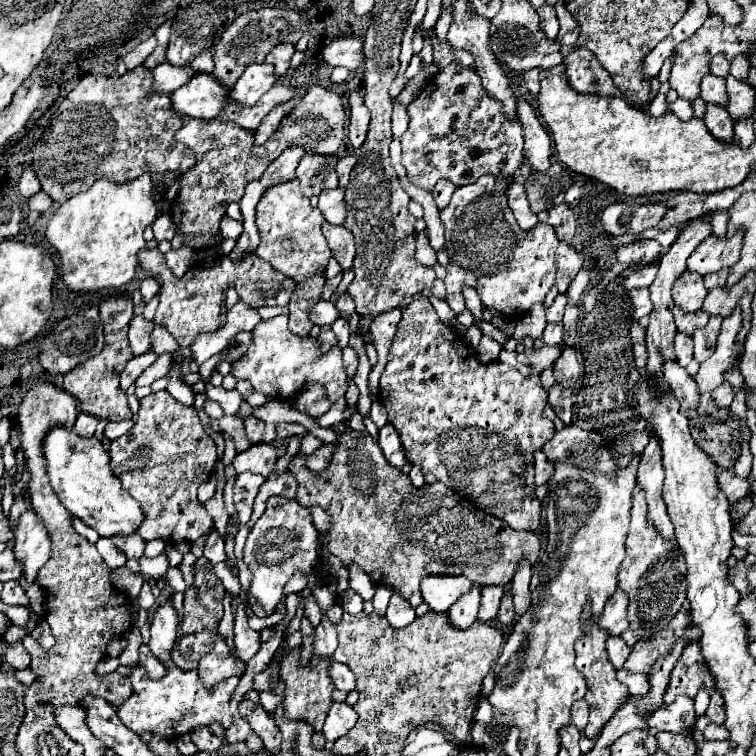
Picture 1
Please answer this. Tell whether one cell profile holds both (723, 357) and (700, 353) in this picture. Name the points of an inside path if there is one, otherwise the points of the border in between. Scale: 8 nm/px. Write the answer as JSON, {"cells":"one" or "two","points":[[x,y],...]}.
{"cells":"two","points":[[700,364],[709,359],[714,353],[723,318]]}

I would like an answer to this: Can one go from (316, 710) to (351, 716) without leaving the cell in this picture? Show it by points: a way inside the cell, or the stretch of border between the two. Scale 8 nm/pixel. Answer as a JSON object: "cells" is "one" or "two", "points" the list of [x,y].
{"cells":"two","points":[[328,744],[323,733],[323,725],[325,724],[328,715],[328,710],[334,703]]}

